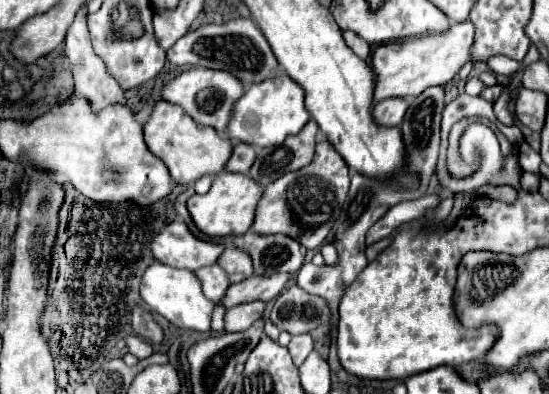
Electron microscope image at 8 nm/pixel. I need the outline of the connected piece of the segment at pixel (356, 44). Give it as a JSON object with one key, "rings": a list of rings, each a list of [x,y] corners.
{"rings":[[[342,31],[342,37],[344,37],[346,45],[348,45],[356,55],[360,55],[362,59],[368,59],[368,57],[370,57],[370,47],[368,47],[368,43],[366,43],[362,37],[358,37],[358,35],[352,33],[352,31]]]}

